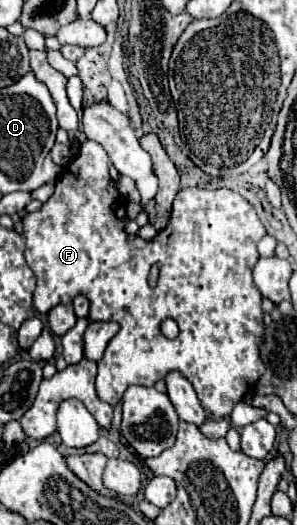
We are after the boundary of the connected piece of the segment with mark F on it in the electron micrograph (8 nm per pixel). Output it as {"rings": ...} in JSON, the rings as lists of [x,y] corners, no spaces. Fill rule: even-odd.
{"rings":[[[85,140],[81,146],[79,146],[79,152],[77,156],[65,166],[65,172],[61,174],[61,178],[57,180],[55,184],[55,192],[53,196],[43,202],[43,206],[37,210],[37,212],[31,212],[31,214],[25,214],[25,218],[22,218],[23,236],[27,240],[27,248],[25,248],[24,256],[27,258],[27,264],[29,268],[33,270],[33,274],[37,276],[37,288],[33,292],[33,306],[37,310],[51,310],[55,304],[67,304],[69,300],[73,300],[75,296],[83,294],[89,302],[91,302],[91,308],[89,308],[89,322],[117,322],[121,326],[121,330],[113,336],[113,340],[108,343],[104,355],[99,362],[97,362],[97,394],[103,402],[107,402],[109,406],[117,406],[119,400],[121,400],[121,394],[127,390],[127,386],[131,384],[139,384],[139,386],[155,386],[157,380],[163,380],[169,372],[179,372],[181,376],[185,376],[197,396],[199,396],[199,402],[205,410],[209,410],[215,418],[225,418],[231,414],[233,406],[237,402],[241,402],[241,398],[255,386],[257,378],[265,372],[265,364],[261,362],[261,356],[259,356],[259,348],[261,348],[261,342],[265,342],[265,324],[263,324],[263,310],[261,310],[261,294],[251,278],[251,270],[253,266],[257,264],[259,260],[259,252],[257,252],[257,242],[265,236],[265,228],[255,212],[255,208],[237,192],[229,190],[229,188],[217,188],[217,194],[213,194],[213,190],[205,190],[205,188],[183,188],[179,190],[179,194],[175,196],[173,200],[173,210],[171,210],[171,216],[169,216],[169,222],[167,226],[151,240],[129,240],[127,238],[127,232],[125,232],[125,224],[127,224],[127,214],[125,214],[125,206],[127,206],[127,200],[117,192],[117,184],[115,180],[109,176],[109,156],[105,152],[105,148],[93,140]],[[155,262],[161,262],[161,272],[159,272],[159,282],[155,288],[149,286],[147,282],[147,276],[149,276],[149,270]],[[165,318],[173,318],[177,324],[179,324],[179,336],[175,340],[169,340],[165,338],[157,324],[163,322]]]}

